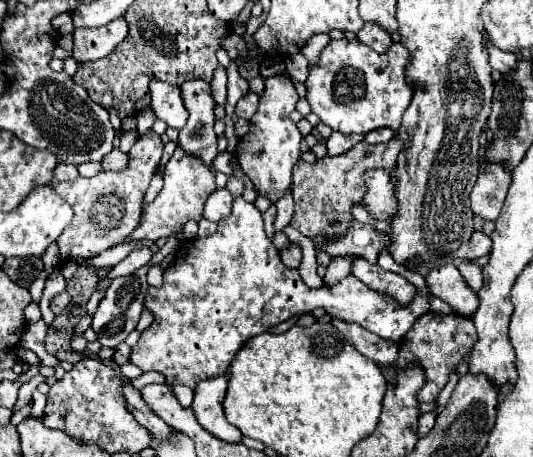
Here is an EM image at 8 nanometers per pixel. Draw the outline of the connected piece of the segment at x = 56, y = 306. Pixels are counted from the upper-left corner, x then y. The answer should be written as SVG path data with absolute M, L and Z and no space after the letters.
M64 290L64 292L60 292L60 294L56 294L56 296L52 298L52 302L50 302L50 310L58 316L58 314L62 314L62 312L70 306L70 302L72 302L72 296L70 296L68 290Z

